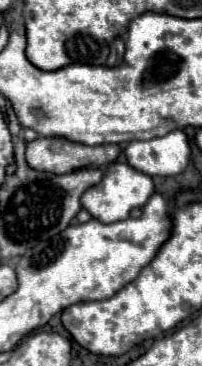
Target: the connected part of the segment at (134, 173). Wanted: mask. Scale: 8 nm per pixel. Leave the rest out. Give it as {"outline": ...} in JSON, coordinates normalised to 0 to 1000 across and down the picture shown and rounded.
{"outline":[[[550,445],[520,473],[510,473],[510,489],[490,505],[470,511],[441,511],[411,538],[401,538],[401,560],[490,604],[510,609],[569,609],[569,604],[599,604],[599,598],[629,598],[649,571],[668,566],[708,566],[718,549],[738,544],[738,533],[767,522],[767,505],[757,505],[757,489],[728,478],[728,473],[698,473],[678,462],[658,462],[649,451],[629,445]]]}

